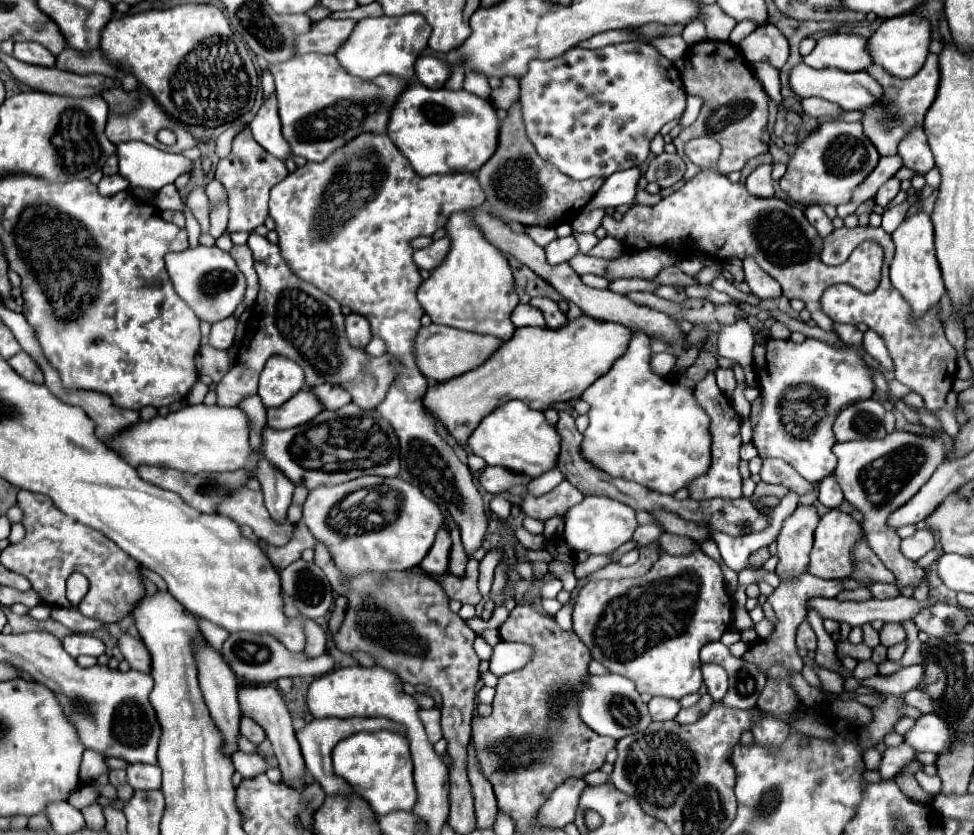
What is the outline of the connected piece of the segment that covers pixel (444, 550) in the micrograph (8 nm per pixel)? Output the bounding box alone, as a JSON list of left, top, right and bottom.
[421,527,451,575]

